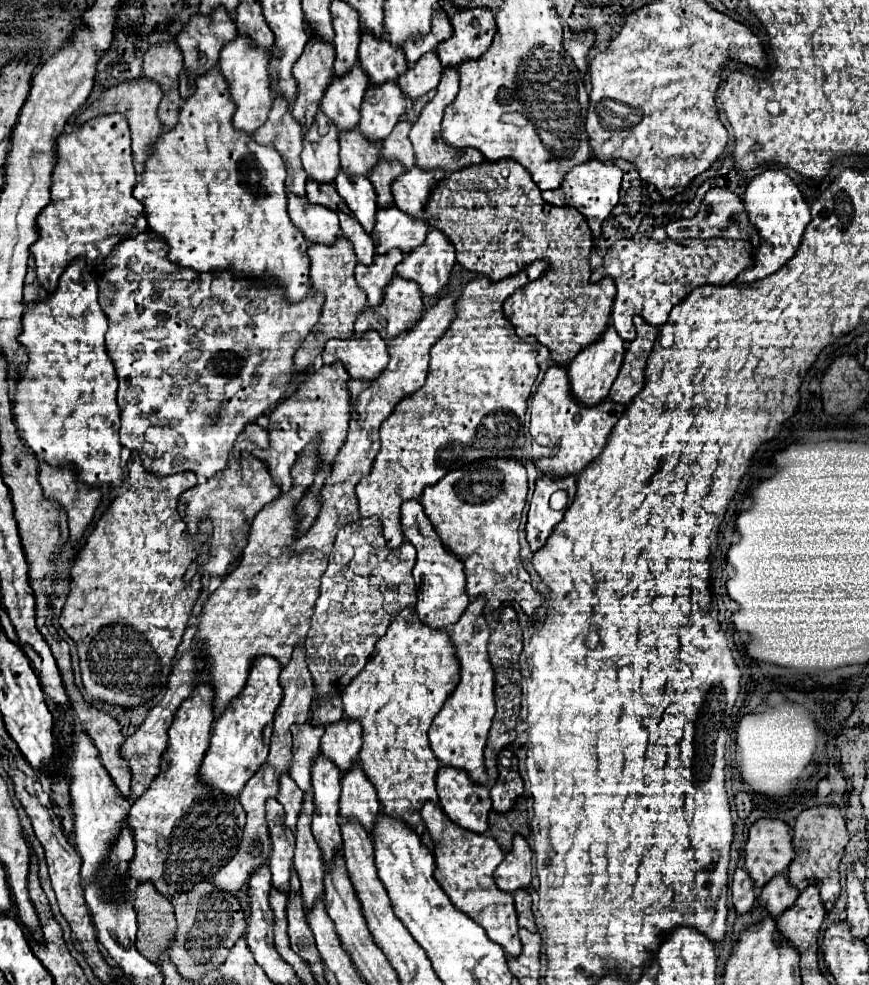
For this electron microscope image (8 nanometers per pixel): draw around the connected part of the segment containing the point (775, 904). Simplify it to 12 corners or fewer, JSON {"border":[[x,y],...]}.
{"border":[[777,875],[763,887],[759,903],[779,917],[799,891]]}

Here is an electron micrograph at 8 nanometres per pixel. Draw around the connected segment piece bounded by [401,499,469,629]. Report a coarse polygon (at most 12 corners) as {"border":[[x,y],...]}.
{"border":[[417,499],[401,505],[417,549],[415,613],[451,629],[469,605],[463,563],[445,547]]}

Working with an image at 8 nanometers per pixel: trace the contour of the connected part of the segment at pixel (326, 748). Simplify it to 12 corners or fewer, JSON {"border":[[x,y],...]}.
{"border":[[361,723],[325,727],[321,753],[341,771],[357,761]]}

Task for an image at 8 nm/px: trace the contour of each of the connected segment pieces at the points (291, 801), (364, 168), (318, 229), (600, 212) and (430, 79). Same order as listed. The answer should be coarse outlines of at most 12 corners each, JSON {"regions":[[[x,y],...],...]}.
{"regions":[[[289,773],[279,777],[277,801],[285,809],[285,825],[295,831],[303,791]],[[359,127],[339,133],[341,169],[367,175],[381,141]],[[287,193],[289,217],[309,243],[331,245],[337,213]],[[595,155],[543,191],[553,207],[577,207],[599,239],[619,201],[623,171]],[[429,51],[399,75],[411,99],[439,85],[443,67]]]}

